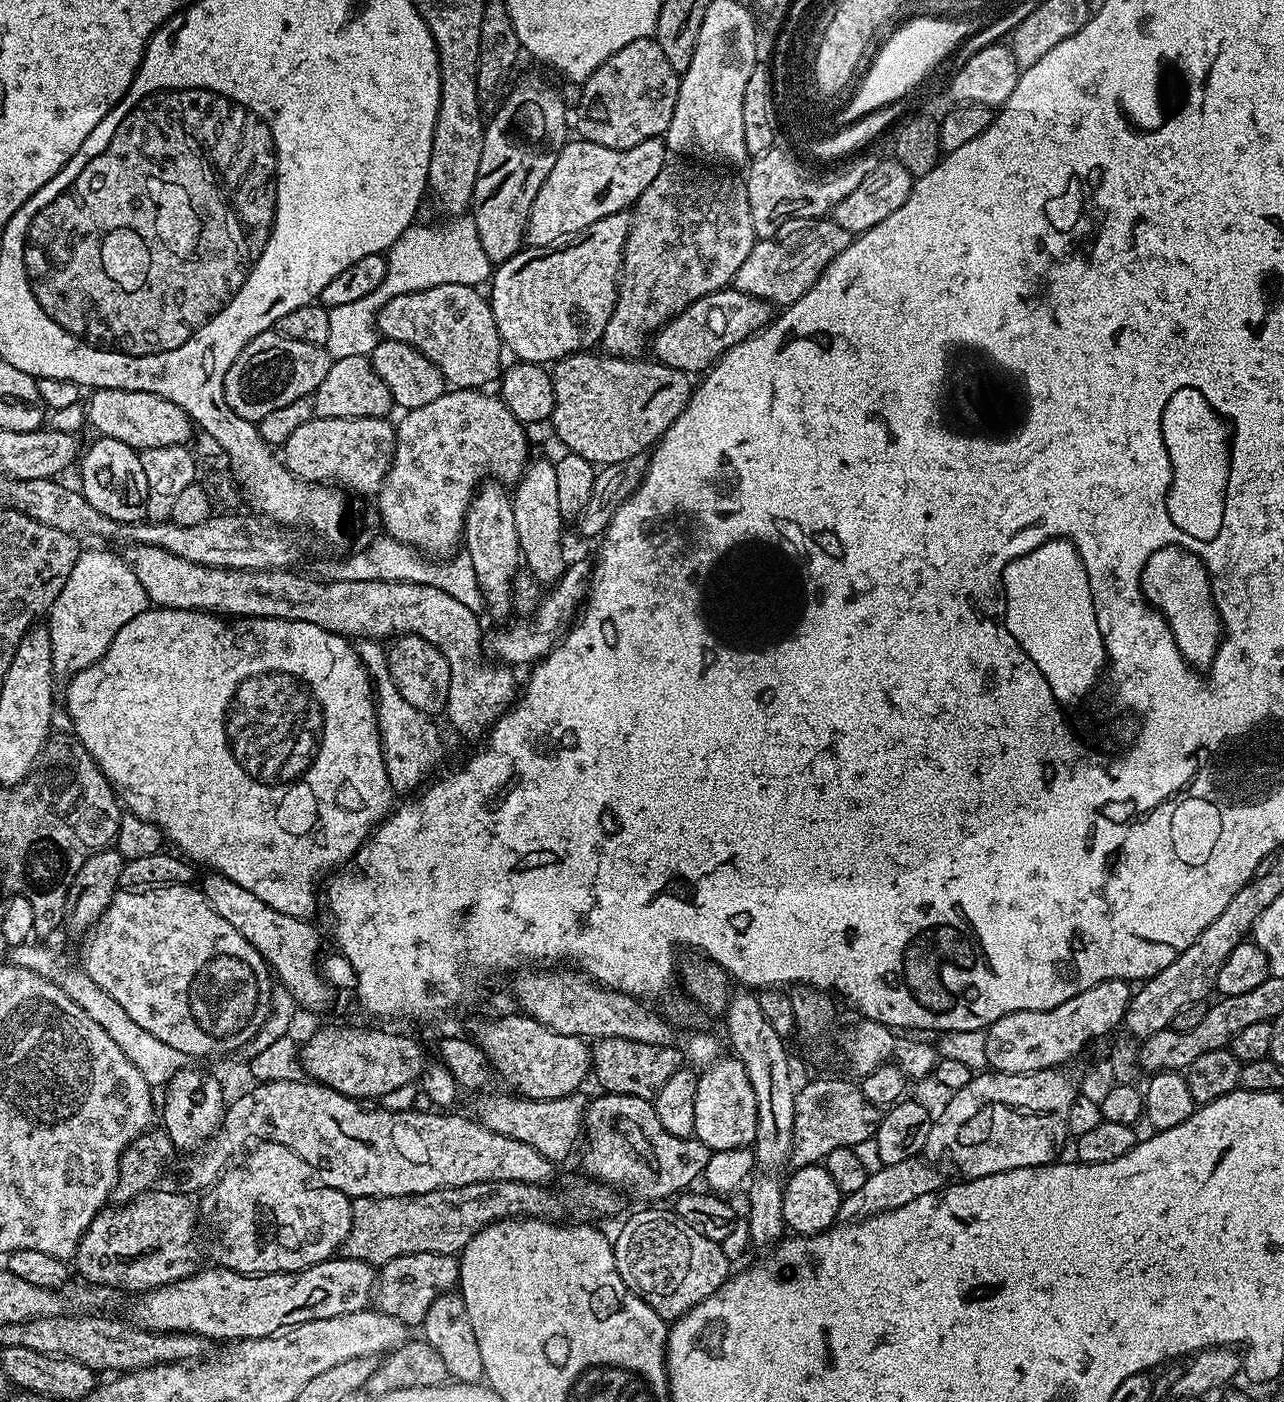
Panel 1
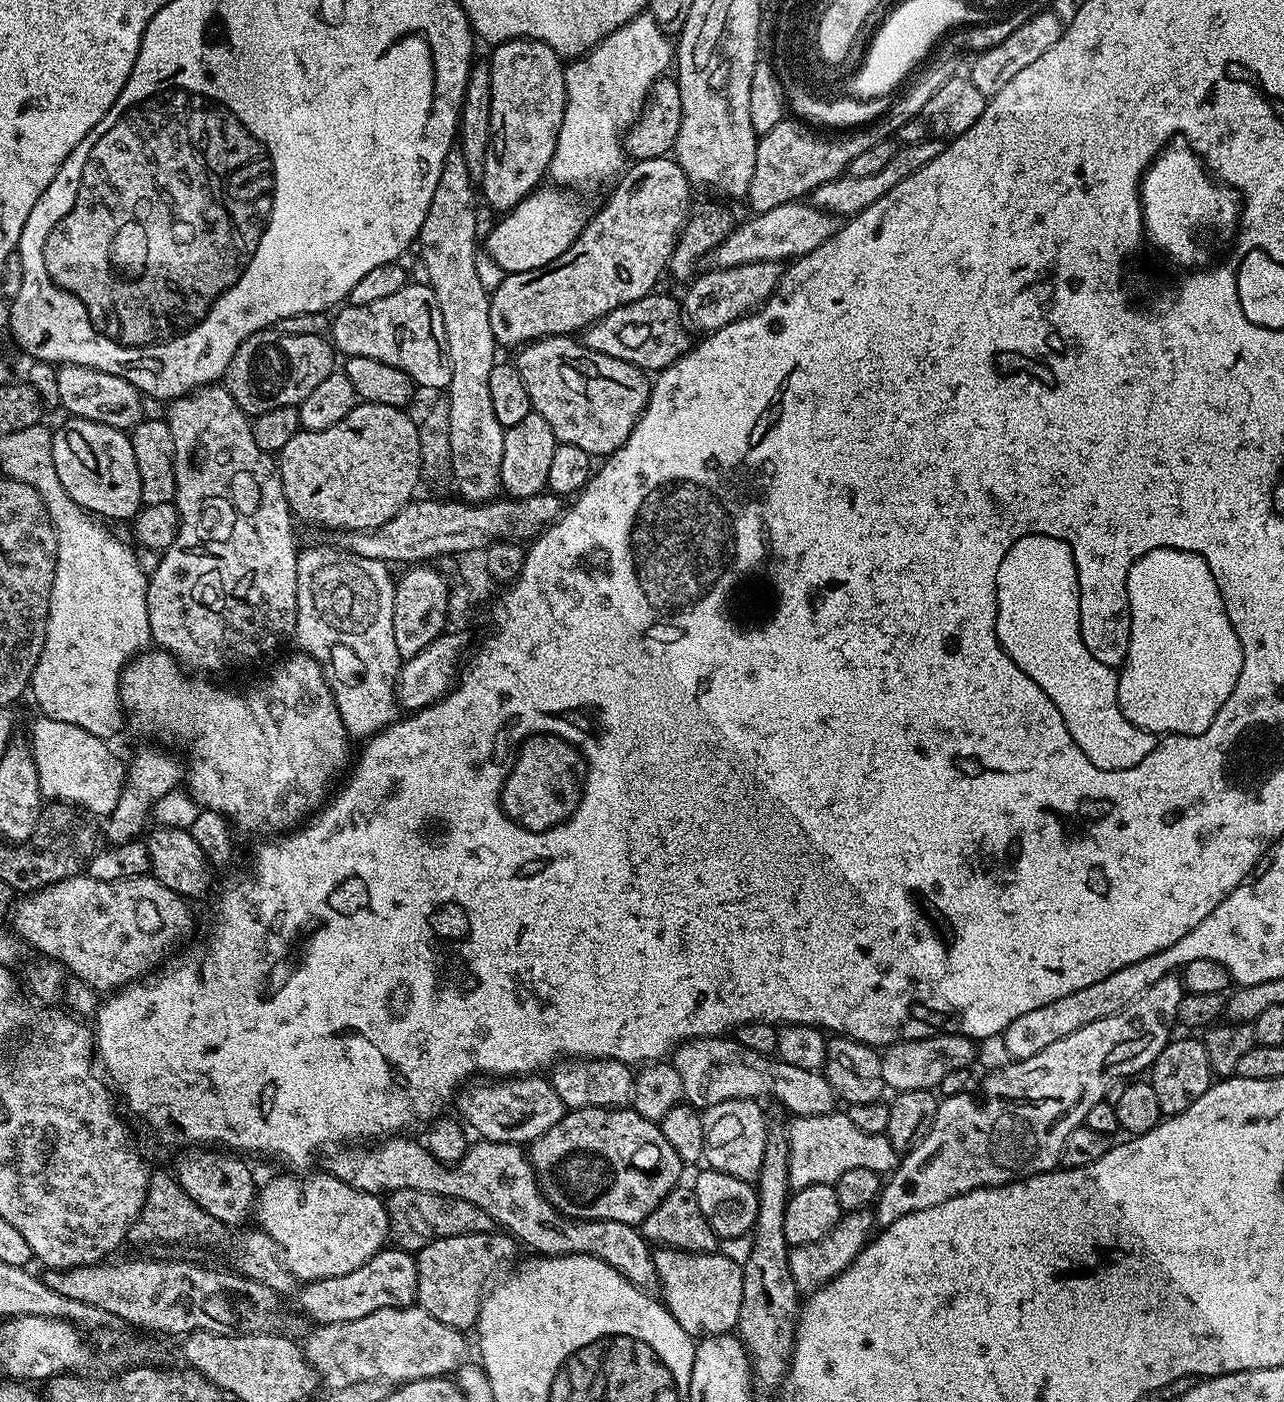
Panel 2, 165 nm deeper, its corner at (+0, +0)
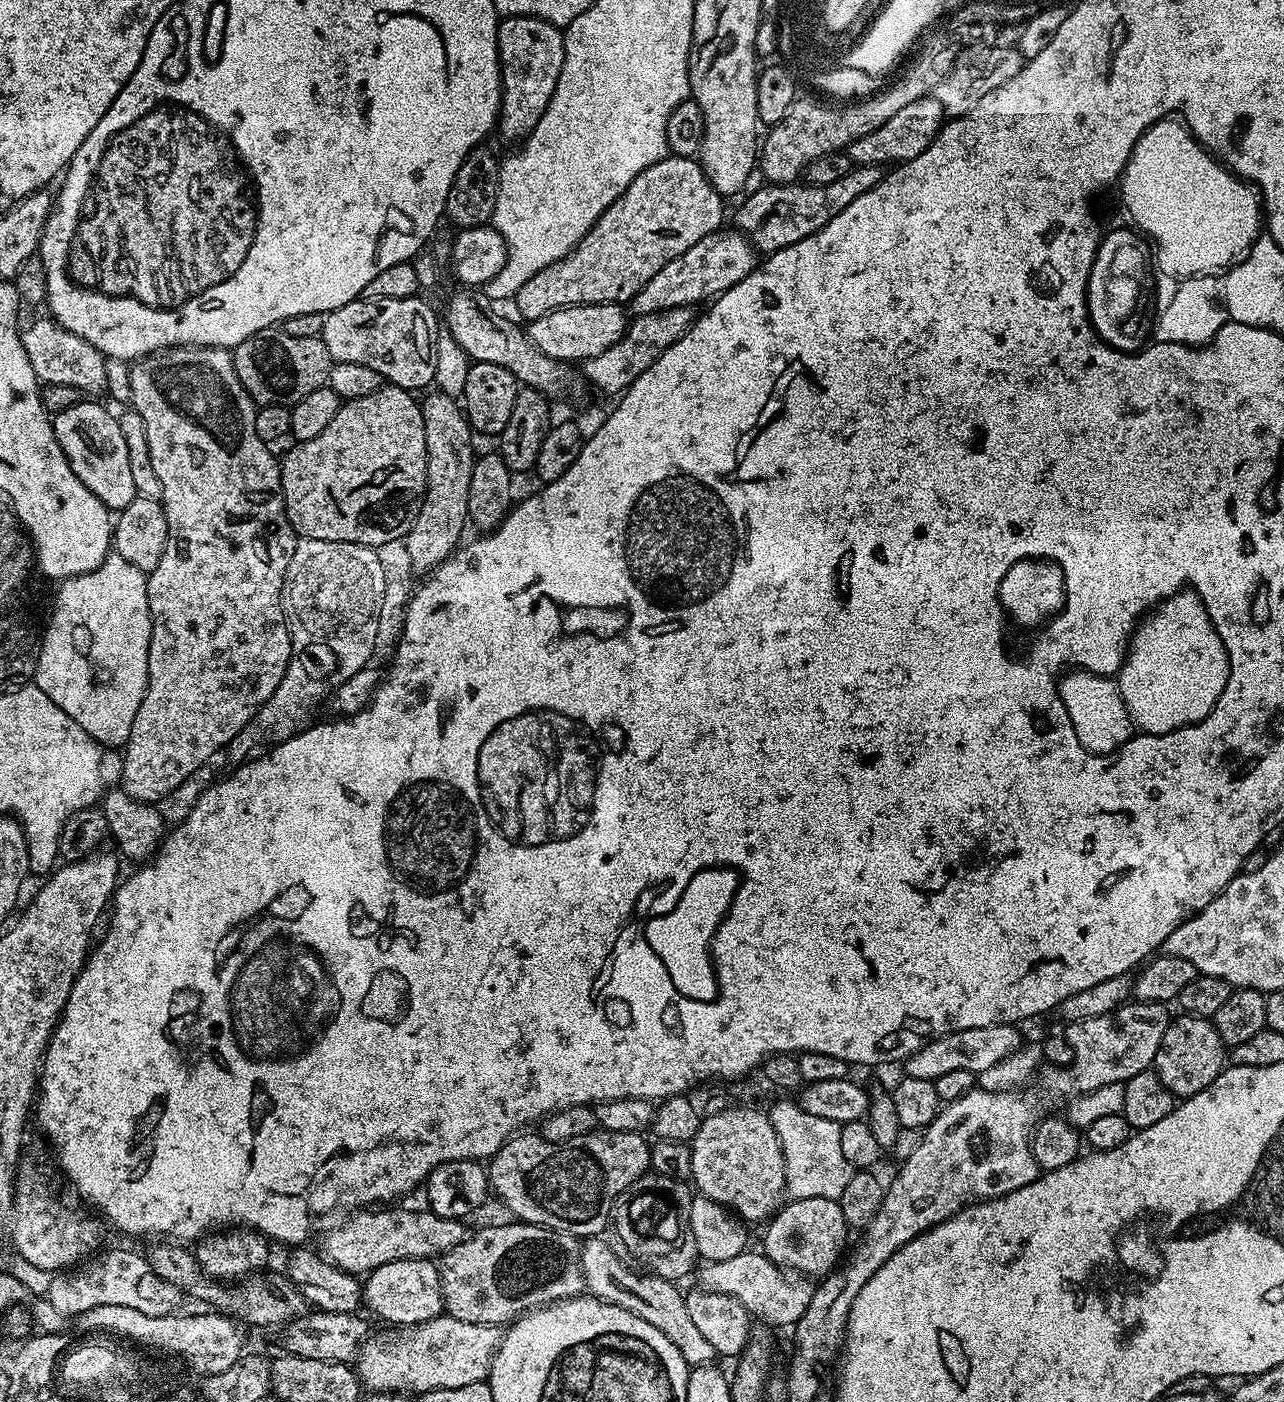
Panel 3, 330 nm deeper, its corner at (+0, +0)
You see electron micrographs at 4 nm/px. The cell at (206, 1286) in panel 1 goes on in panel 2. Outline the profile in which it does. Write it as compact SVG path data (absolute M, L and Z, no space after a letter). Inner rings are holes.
M385 1246L380 1249L370 1262L358 1266L358 1270L350 1270L350 1274L342 1274L325 1280L310 1280L297 1287L294 1293L296 1308L305 1312L317 1325L350 1322L354 1318L366 1318L366 1314L374 1314L374 1310L383 1308L406 1308L416 1299L418 1286L418 1270L413 1253L403 1248Z

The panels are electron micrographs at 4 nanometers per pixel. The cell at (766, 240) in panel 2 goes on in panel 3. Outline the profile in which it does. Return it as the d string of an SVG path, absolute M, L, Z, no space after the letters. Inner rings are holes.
M731 231L714 232L690 246L686 254L666 262L666 266L662 266L662 270L658 270L658 274L654 274L654 278L650 278L650 282L646 282L646 286L642 286L630 301L633 313L636 316L646 316L671 308L686 308L700 303L703 305L755 272L758 267L756 248L743 232Z

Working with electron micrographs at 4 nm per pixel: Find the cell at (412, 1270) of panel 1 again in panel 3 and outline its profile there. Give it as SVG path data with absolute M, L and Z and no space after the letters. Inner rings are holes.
M511 1222L512 1224L492 1224L481 1232L473 1231L458 1246L454 1246L449 1252L439 1257L440 1285L442 1286L442 1298L444 1299L444 1312L449 1316L458 1318L458 1322L474 1322L475 1324L495 1324L507 1326L513 1320L520 1319L525 1312L532 1312L535 1308L543 1308L545 1304L552 1304L556 1300L566 1300L570 1296L581 1295L585 1291L584 1271L580 1265L581 1241L568 1232L555 1232L552 1228L543 1228L541 1224L525 1224L523 1222Z

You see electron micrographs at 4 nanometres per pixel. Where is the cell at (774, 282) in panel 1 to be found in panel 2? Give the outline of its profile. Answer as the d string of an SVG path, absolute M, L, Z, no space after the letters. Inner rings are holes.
M774 260L746 262L742 266L712 268L707 271L701 271L685 287L689 288L682 295L682 320L693 333L716 332L730 322L741 320L771 296L782 275L781 265Z

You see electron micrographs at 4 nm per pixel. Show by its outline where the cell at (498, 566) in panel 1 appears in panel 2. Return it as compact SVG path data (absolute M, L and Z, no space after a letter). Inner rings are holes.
M453 150L442 166L442 175L438 177L438 187L434 190L434 198L430 202L430 210L426 210L426 222L422 222L422 230L418 237L418 249L424 259L424 268L428 271L426 283L434 290L438 298L438 306L442 310L442 322L446 330L448 343L448 361L452 363L452 377L446 392L450 406L450 454L452 455L452 477L456 488L465 501L482 504L497 499L501 491L500 471L502 470L502 446L505 429L494 414L494 406L490 402L490 370L498 362L498 345L494 338L494 330L490 330L489 289L482 286L482 278L478 278L476 258L476 236L478 237L478 215L476 216L476 200L478 204L478 188L474 185L474 177L468 169L468 160L463 151Z

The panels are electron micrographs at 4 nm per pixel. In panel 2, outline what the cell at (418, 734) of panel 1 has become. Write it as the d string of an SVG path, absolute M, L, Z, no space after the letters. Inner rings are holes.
M316 546L298 554L298 610L294 640L307 655L320 663L324 677L332 686L336 709L346 726L349 737L375 736L398 716L396 678L400 674L402 658L394 646L395 577L382 560L365 558L339 546Z

